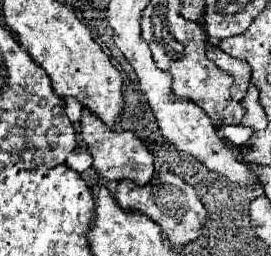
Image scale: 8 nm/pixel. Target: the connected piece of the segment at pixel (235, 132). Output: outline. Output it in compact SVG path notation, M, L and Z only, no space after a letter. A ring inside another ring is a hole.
M225 126L225 128L223 128L223 134L225 134L225 138L227 138L231 144L243 146L243 144L251 138L253 130L247 130L245 126Z

